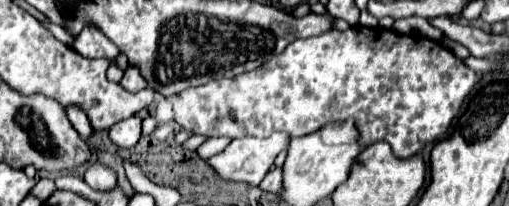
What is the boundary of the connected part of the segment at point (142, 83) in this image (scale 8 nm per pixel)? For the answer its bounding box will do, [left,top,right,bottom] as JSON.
[121,65,147,93]

